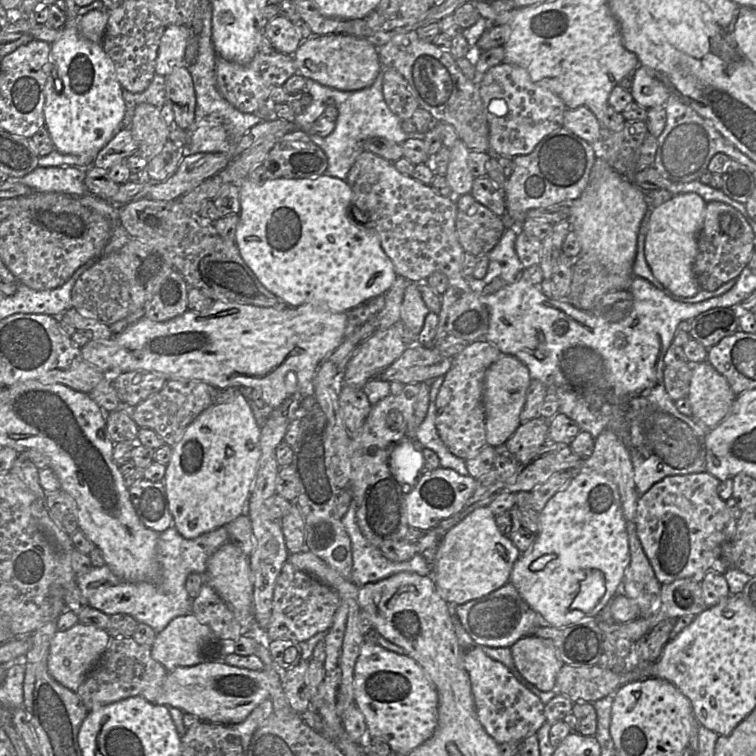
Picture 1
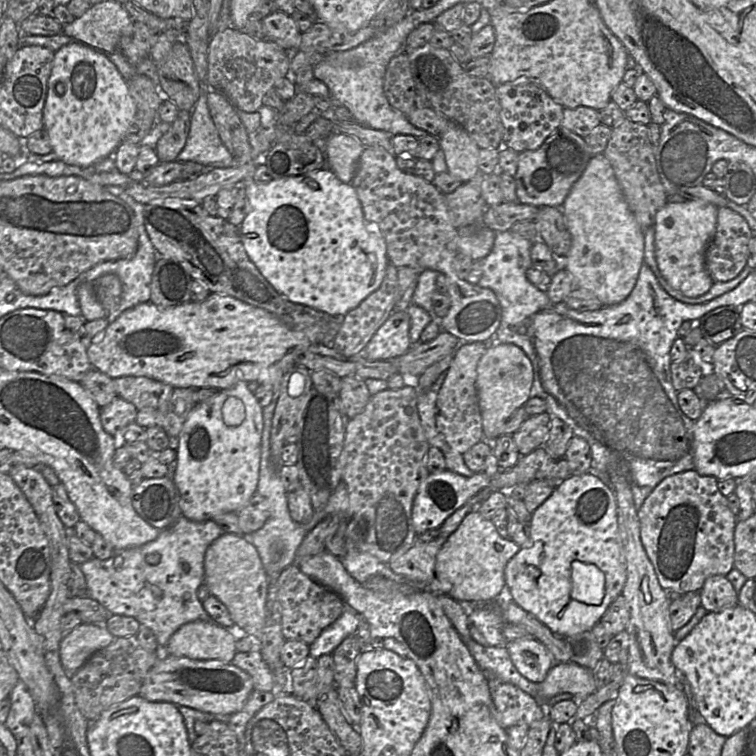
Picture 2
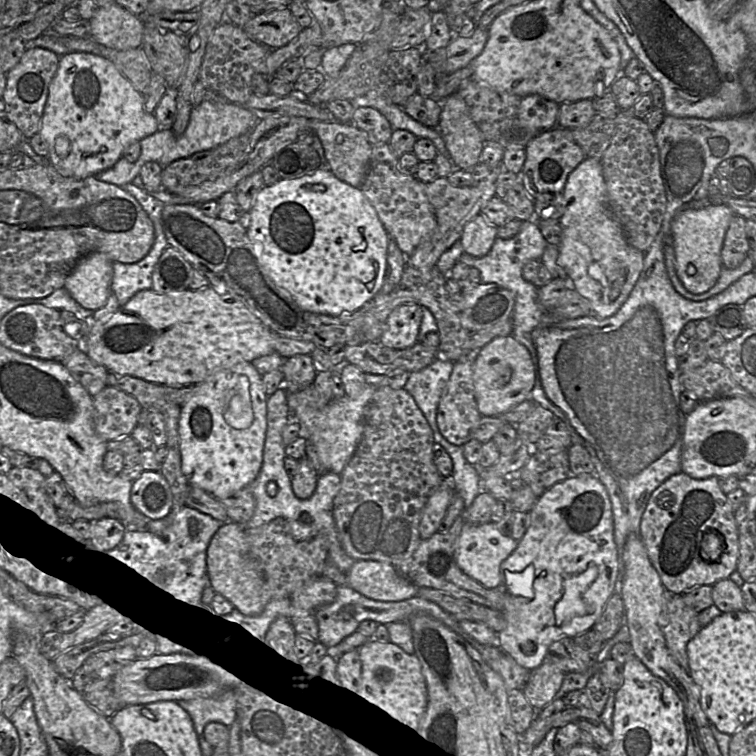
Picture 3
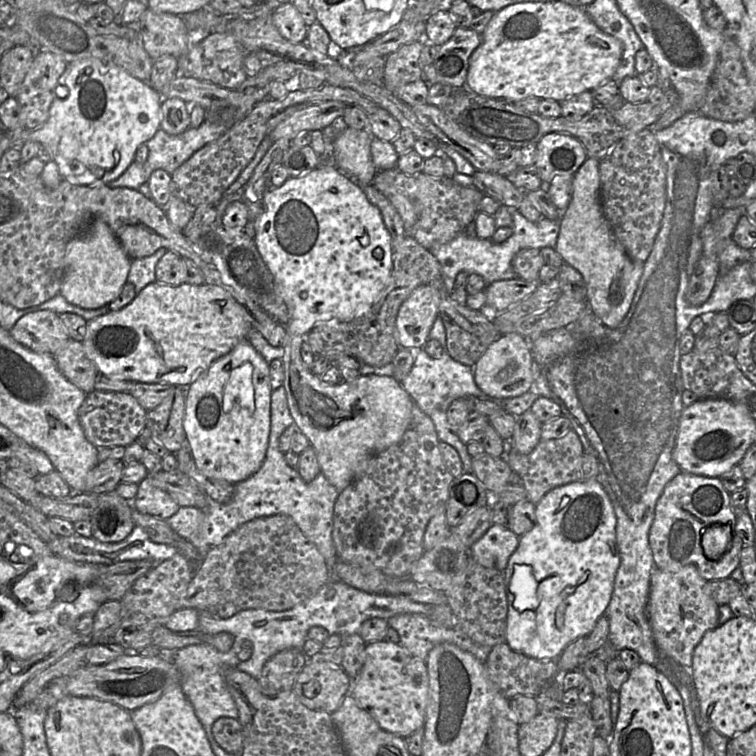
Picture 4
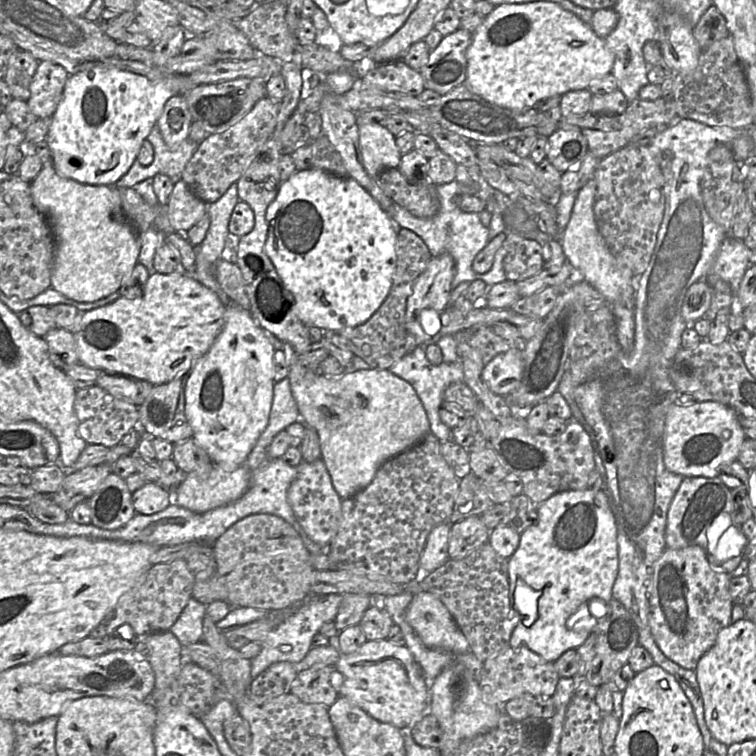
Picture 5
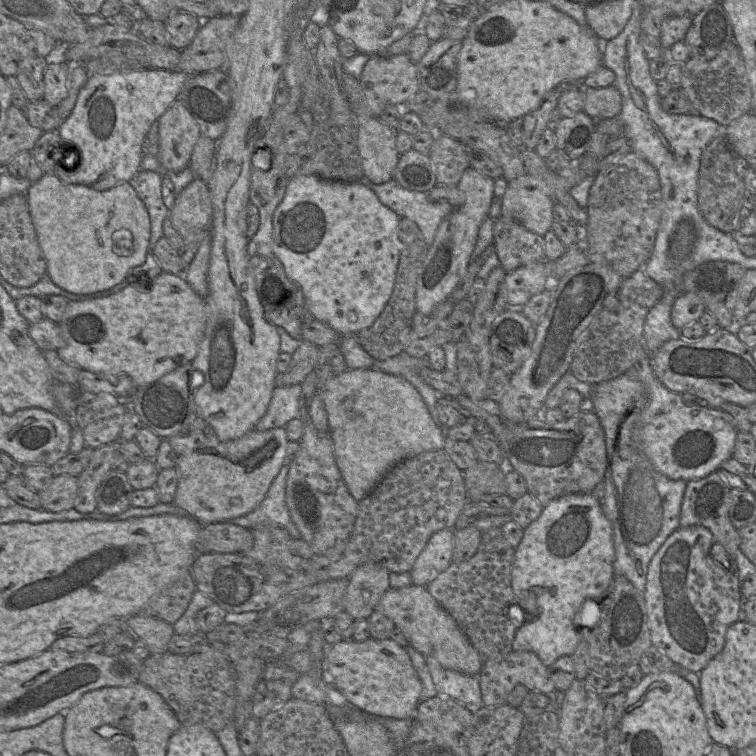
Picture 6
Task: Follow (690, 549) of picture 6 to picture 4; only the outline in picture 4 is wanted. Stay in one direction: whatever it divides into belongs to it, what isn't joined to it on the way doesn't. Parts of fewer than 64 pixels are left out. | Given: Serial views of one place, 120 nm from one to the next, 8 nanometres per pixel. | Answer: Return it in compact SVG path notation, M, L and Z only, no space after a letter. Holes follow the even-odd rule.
M687 565L677 572L653 571L647 613L655 643L669 659L691 669L695 647L707 631L719 626L718 609L719 605L709 595L708 581L695 566Z

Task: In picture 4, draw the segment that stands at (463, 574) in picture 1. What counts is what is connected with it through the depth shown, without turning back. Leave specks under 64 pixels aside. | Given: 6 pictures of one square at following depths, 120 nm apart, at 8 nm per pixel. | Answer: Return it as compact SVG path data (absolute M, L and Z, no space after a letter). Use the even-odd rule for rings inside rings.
M493 524L469 548L469 555L480 565L505 571L510 556L519 545L519 536L509 528Z

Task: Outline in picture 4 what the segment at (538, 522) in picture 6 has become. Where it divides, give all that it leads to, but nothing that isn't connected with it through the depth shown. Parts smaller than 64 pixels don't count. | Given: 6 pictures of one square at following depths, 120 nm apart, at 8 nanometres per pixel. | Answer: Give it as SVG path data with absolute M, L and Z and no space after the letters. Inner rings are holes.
M598 479L582 480L562 485L550 490L535 505L535 523L533 528L519 538L519 545L510 556L505 574L505 587L508 603L506 644L515 651L537 660L557 660L565 648L581 637L587 637L598 619L606 615L614 579L620 565L620 554L616 540L616 515L613 506Z

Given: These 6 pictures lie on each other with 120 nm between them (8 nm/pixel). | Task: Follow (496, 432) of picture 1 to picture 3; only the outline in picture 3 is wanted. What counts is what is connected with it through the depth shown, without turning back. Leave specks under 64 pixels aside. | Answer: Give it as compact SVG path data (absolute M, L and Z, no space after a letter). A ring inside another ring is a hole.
M513 335L498 337L476 353L473 386L478 411L482 416L498 417L530 399L535 384L535 366L527 347Z

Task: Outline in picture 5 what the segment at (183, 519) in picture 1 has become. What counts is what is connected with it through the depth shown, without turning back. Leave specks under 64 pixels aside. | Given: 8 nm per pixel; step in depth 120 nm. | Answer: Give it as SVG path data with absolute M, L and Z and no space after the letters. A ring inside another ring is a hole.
M228 301L220 333L189 372L185 416L193 430L193 440L227 472L247 463L268 425L274 396L275 351L251 313Z

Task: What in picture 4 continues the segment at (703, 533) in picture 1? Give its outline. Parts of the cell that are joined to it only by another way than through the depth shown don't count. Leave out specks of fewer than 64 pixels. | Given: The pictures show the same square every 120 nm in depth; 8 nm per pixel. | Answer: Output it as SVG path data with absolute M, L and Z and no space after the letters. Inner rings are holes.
M681 471L664 488L655 506L655 516L649 530L649 545L653 555L655 570L677 572L687 565L697 568L706 581L729 578L740 564L740 553L743 546L739 536L734 534L727 551L716 561L708 559L701 546L701 537L707 527L712 524L728 525L735 532L737 517L730 504L730 493L725 490L720 478L710 478Z

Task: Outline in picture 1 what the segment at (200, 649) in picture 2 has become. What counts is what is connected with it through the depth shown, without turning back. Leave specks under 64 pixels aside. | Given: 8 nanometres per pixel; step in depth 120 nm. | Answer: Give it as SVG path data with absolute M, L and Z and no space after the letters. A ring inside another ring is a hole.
M193 613L174 618L164 630L157 633L151 646L152 657L170 672L177 667L195 666L208 661L207 652L220 642L205 624L202 624Z

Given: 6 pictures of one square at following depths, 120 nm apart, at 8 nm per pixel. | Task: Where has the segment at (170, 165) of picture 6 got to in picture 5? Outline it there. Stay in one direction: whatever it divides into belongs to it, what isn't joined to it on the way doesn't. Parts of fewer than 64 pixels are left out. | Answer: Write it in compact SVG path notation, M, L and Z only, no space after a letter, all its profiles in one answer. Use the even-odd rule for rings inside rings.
M173 96L165 103L156 126L165 144L170 149L177 149L188 139L192 122L192 115L184 96Z

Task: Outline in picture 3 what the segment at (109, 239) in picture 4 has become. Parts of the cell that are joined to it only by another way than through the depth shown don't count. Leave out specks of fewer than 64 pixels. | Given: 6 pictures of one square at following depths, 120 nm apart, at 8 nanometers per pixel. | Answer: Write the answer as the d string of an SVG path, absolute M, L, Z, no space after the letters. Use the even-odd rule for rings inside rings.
M105 254L83 257L66 279L64 287L84 309L97 311L112 295L113 263Z

